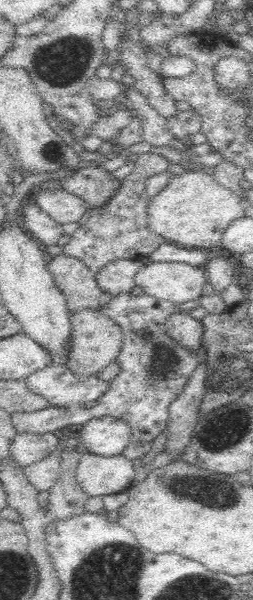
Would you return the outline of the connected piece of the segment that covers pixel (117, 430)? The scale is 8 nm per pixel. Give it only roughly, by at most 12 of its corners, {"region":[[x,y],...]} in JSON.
{"region":[[95,417],[78,428],[87,453],[121,456],[132,441],[123,419]]}

